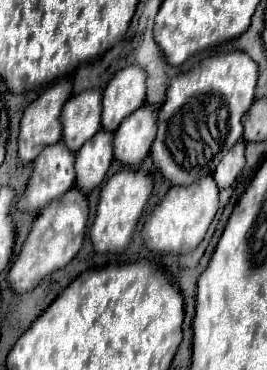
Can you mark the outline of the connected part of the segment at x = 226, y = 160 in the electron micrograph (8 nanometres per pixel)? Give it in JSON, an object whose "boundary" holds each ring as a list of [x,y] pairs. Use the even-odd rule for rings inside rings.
{"boundary":[[[244,140],[236,142],[230,148],[230,152],[216,166],[214,180],[216,180],[218,188],[228,188],[236,180],[236,176],[242,172],[242,168],[244,168],[244,148],[246,148]]]}

